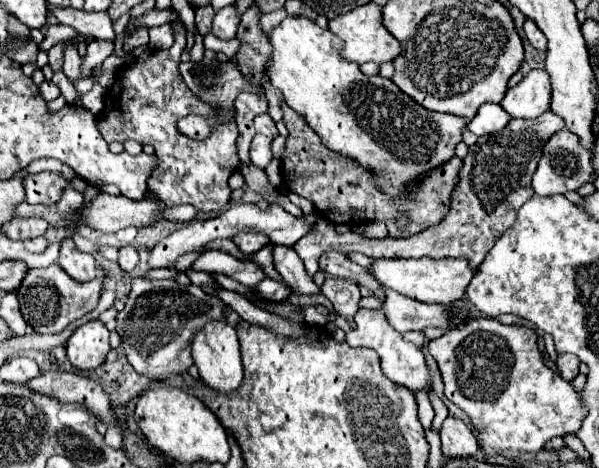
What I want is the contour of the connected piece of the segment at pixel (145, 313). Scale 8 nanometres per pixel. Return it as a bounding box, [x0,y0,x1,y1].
[118,277,228,379]

